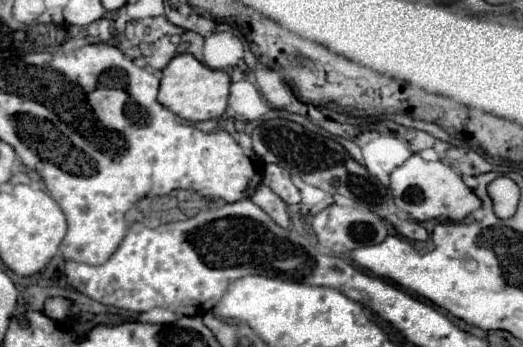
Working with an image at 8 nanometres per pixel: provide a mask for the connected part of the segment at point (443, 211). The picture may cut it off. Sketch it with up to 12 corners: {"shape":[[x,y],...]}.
{"shape":[[411,155],[391,173],[415,221],[461,221],[481,199],[443,161]]}

